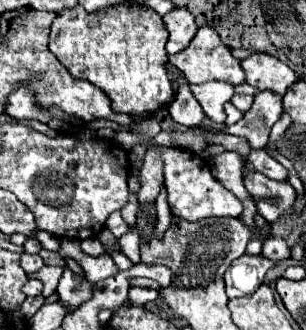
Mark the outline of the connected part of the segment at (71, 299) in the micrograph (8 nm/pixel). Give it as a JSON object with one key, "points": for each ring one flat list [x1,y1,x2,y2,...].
{"points":[[65,267,65,273,59,279,57,287,59,303,67,309,67,313,73,313,75,309,79,309,79,305,83,305,93,297,93,289,95,289,93,283,89,283,81,275,75,275,69,267]]}

